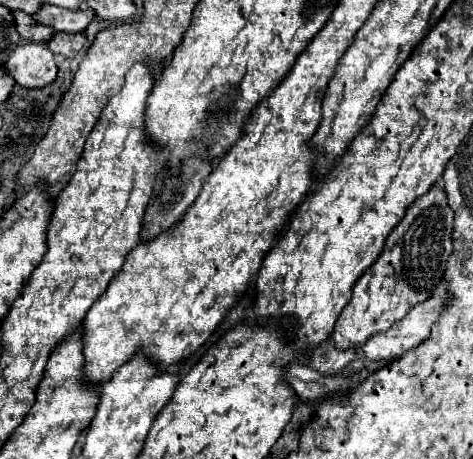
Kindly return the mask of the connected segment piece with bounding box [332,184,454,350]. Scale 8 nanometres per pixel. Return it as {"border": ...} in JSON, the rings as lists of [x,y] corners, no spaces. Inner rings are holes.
{"border":[[[434,184],[418,202],[410,204],[406,218],[402,218],[386,238],[386,246],[378,260],[354,284],[352,298],[336,320],[332,340],[340,350],[360,348],[370,336],[386,332],[394,322],[402,320],[412,306],[432,296],[438,280],[442,280],[448,256],[452,254],[452,222],[454,214],[440,184]]]}

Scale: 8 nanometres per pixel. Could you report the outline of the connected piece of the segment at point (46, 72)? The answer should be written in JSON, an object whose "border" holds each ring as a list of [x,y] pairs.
{"border":[[[28,42],[12,50],[4,64],[4,72],[24,88],[44,88],[54,82],[58,66],[46,44]]]}

